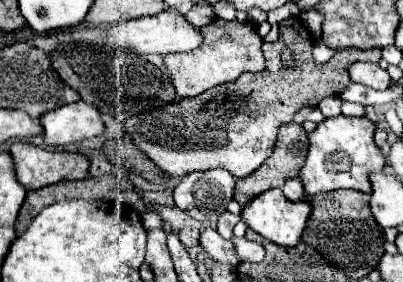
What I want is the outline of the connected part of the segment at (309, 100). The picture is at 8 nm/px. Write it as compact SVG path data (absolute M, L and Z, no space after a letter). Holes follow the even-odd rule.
M292 17L284 23L288 23L288 25L280 25L280 39L276 43L262 47L266 53L266 63L268 63L266 71L244 73L236 81L212 87L212 89L204 91L202 95L184 97L184 99L174 101L172 105L162 105L160 109L154 109L150 113L146 113L144 117L130 117L128 121L124 121L124 129L132 137L132 141L138 145L138 149L142 153L146 153L146 157L150 157L162 171L166 171L170 175L184 177L192 171L206 171L206 169L222 167L228 173L232 173L234 177L246 177L252 171L256 171L268 159L268 155L274 151L278 127L282 123L290 123L292 117L302 107L316 107L322 99L340 95L352 83L348 77L348 65L350 63L364 61L364 59L368 59L370 63L380 61L380 49L368 49L368 51L342 49L328 63L316 65L312 59L312 35L306 29L302 29L300 19ZM284 47L294 49L298 67L292 71L280 67L280 51Z

